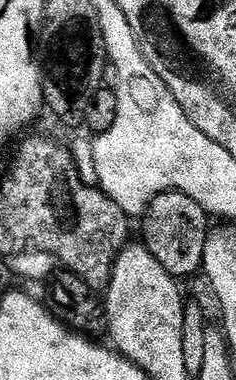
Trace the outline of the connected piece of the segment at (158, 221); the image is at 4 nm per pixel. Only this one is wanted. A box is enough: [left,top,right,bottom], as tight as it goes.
[142,191,209,275]

